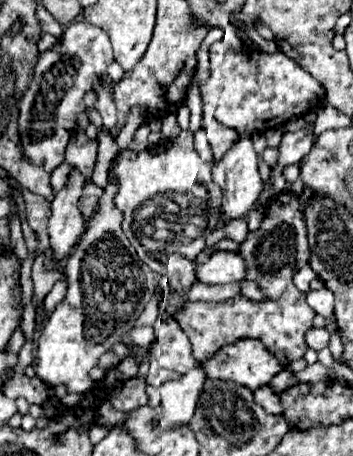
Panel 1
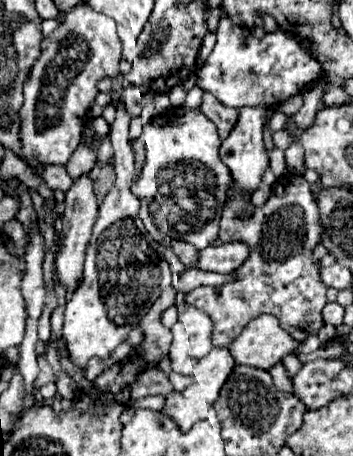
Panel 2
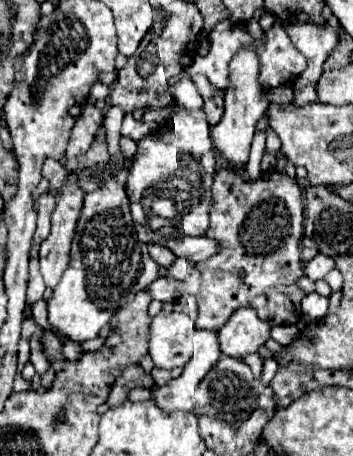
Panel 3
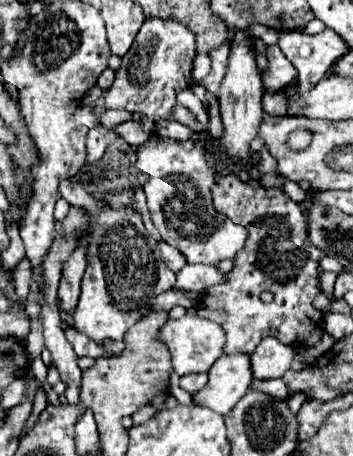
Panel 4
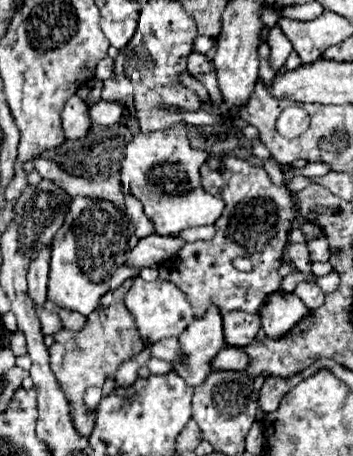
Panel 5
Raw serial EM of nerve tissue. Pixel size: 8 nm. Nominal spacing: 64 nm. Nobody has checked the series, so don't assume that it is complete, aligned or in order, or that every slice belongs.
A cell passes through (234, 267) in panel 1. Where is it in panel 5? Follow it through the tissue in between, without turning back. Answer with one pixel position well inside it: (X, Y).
(152, 251)

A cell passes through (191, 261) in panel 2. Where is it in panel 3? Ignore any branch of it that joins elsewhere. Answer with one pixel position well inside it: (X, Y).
(164, 257)

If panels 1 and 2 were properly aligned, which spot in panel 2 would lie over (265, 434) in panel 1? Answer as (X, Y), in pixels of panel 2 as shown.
(288, 414)

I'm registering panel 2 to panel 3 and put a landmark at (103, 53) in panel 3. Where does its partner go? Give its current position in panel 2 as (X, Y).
(108, 63)

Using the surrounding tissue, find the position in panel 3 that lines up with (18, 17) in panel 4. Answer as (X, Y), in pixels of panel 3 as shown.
(29, 11)

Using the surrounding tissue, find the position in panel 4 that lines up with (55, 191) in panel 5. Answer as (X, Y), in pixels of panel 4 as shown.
(81, 213)

